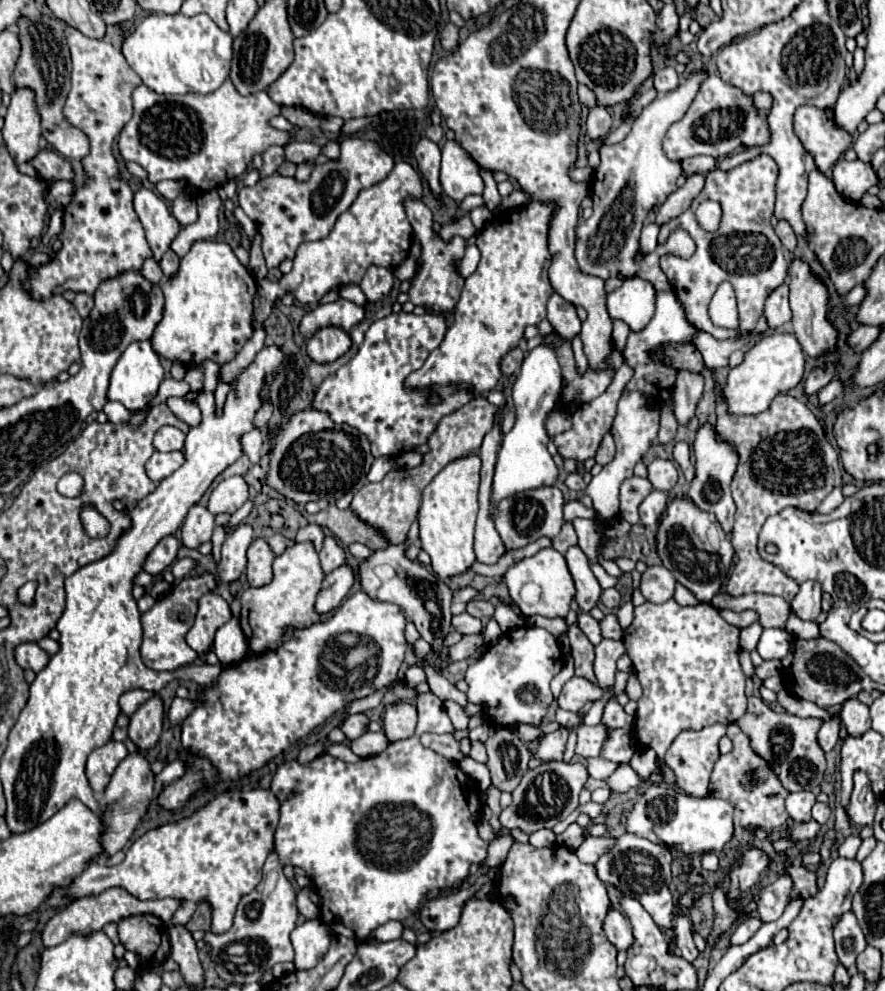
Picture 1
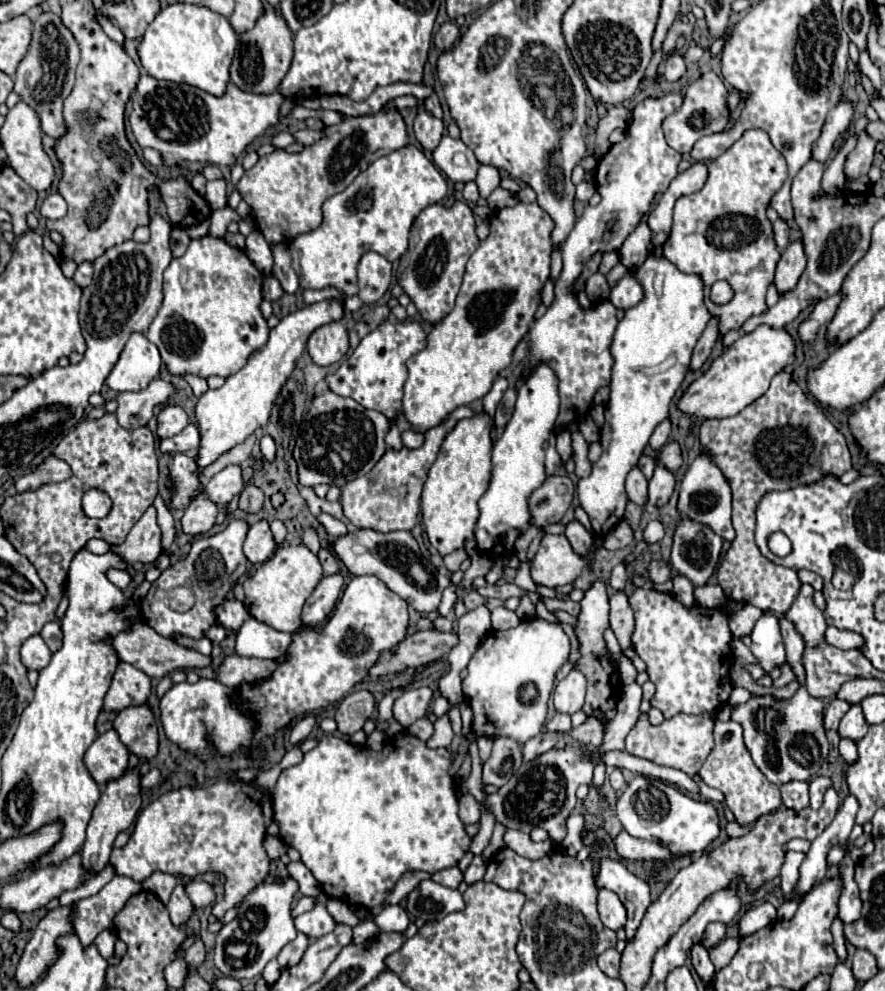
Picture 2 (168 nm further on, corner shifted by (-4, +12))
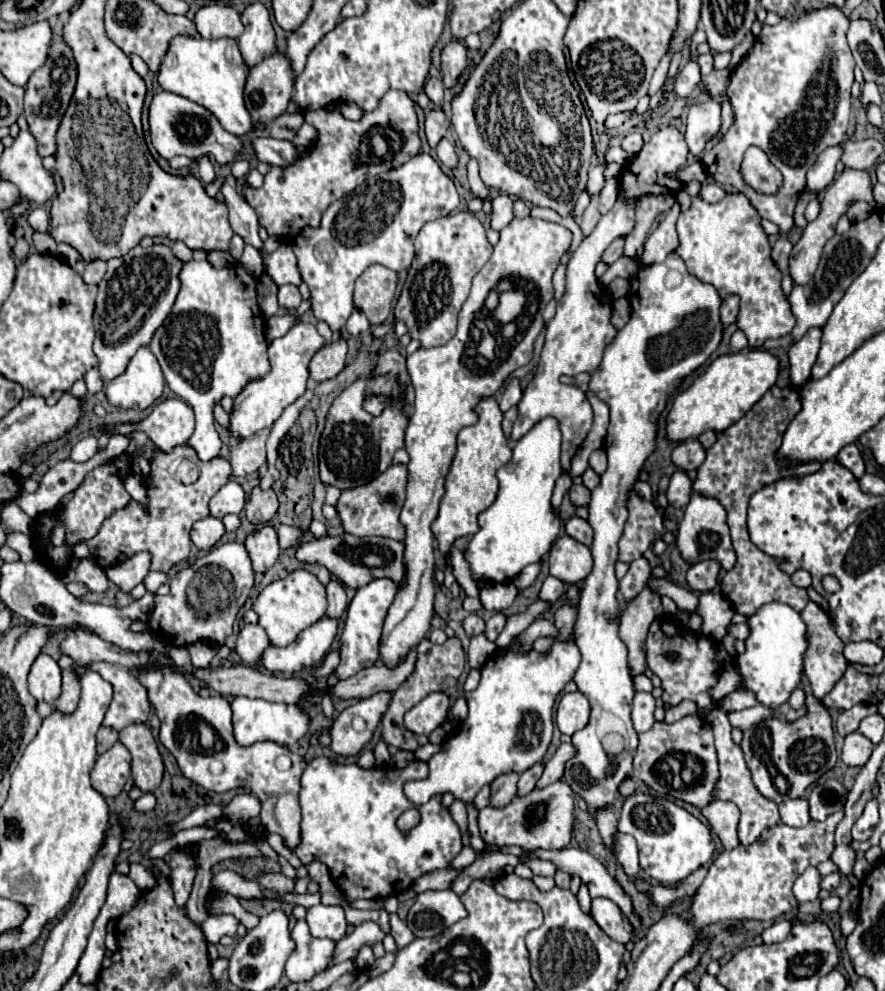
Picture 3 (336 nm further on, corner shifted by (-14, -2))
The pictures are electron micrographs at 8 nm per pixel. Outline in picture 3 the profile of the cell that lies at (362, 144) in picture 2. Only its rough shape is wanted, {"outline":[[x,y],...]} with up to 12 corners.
{"outline":[[388,90],[348,120],[308,110],[306,158],[244,200],[270,236],[302,228],[420,152],[414,102]]}

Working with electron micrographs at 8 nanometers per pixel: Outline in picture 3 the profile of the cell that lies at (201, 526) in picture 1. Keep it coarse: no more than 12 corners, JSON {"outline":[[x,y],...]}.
{"outline":[[202,518],[192,526],[190,540],[210,550],[224,534],[222,520]]}

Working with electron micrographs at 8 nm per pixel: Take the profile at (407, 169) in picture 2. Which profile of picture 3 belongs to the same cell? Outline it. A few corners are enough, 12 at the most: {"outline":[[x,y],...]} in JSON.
{"outline":[[430,154],[332,202],[292,240],[316,320],[338,332],[370,264],[410,268],[458,206]]}

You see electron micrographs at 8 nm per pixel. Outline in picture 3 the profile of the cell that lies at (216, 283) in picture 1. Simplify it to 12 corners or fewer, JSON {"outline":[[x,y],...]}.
{"outline":[[190,260],[152,336],[196,414],[200,460],[216,402],[270,370],[256,278]]}

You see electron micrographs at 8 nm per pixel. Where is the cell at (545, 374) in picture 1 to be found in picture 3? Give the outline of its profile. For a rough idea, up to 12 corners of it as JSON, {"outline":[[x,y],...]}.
{"outline":[[544,418],[498,470],[464,556],[476,582],[512,582],[562,526],[560,428]]}

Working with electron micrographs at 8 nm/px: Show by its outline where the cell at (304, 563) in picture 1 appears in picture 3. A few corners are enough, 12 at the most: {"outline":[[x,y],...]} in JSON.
{"outline":[[308,570],[268,584],[252,608],[282,648],[324,618],[326,588]]}

